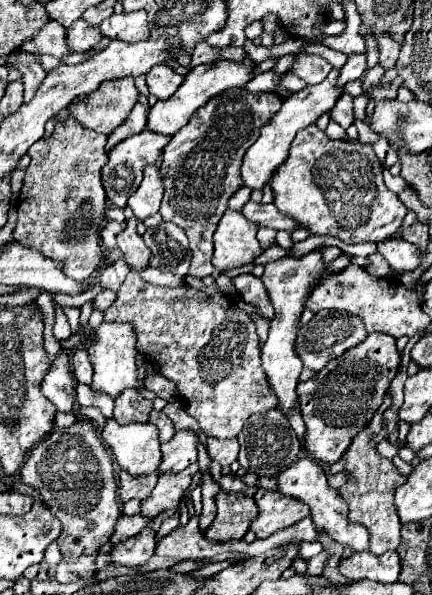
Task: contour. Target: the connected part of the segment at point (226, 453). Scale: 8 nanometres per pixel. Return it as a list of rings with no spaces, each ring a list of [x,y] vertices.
[[[208,438],[208,454],[222,466],[228,466],[238,460],[238,440],[236,438]]]

